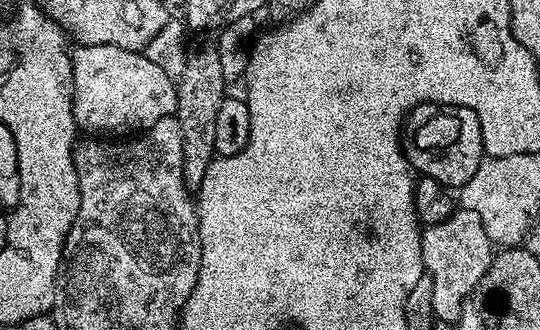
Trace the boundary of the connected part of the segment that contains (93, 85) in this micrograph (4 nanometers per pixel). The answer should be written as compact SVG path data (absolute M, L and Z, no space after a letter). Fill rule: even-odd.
M77 45L70 54L70 105L74 108L74 120L81 131L87 132L92 136L128 136L133 132L143 132L149 130L158 120L171 118L176 112L176 82L170 76L158 68L155 57L148 56L147 53L139 50L127 50L117 46L82 46Z

